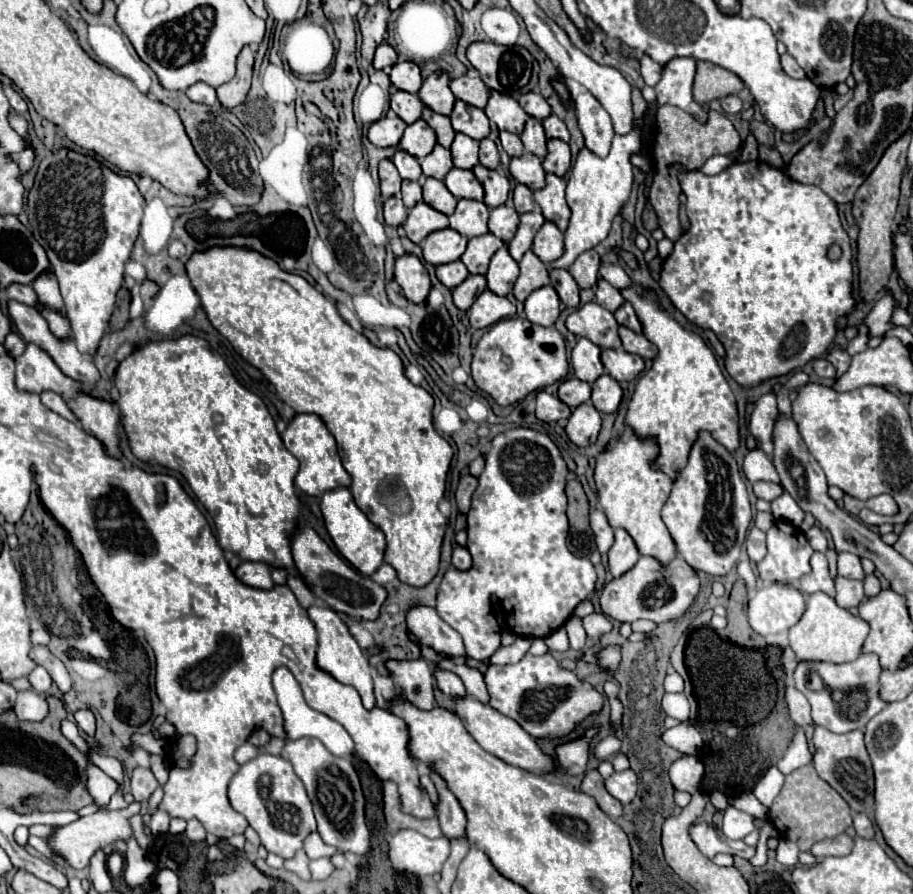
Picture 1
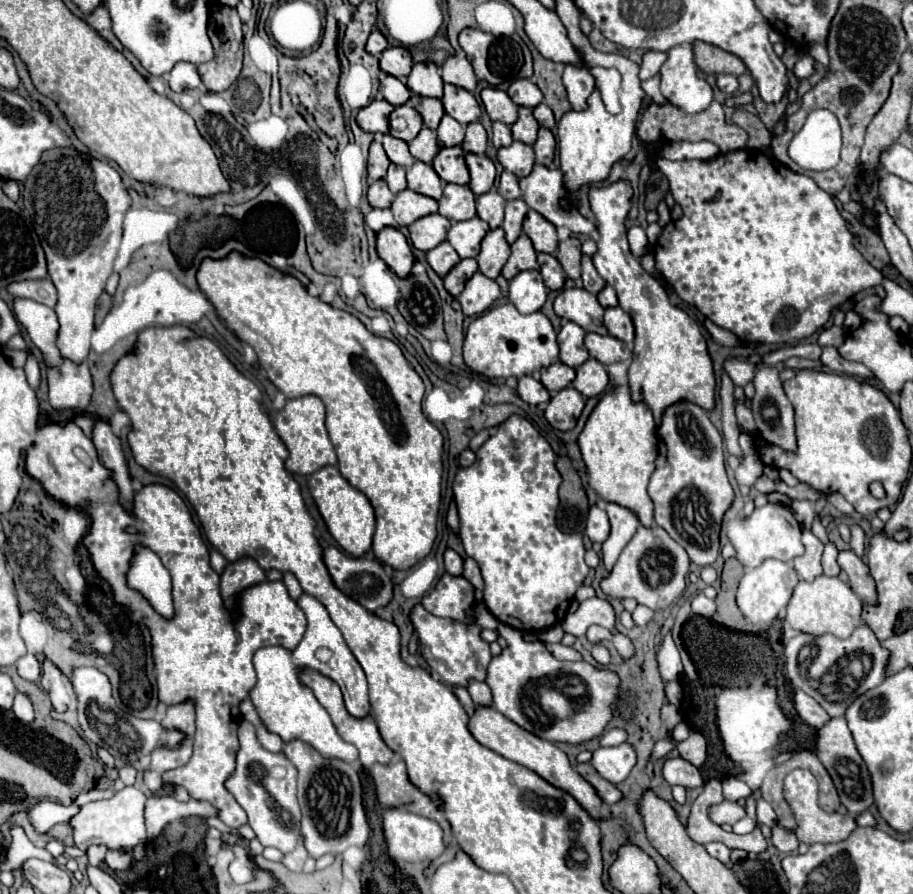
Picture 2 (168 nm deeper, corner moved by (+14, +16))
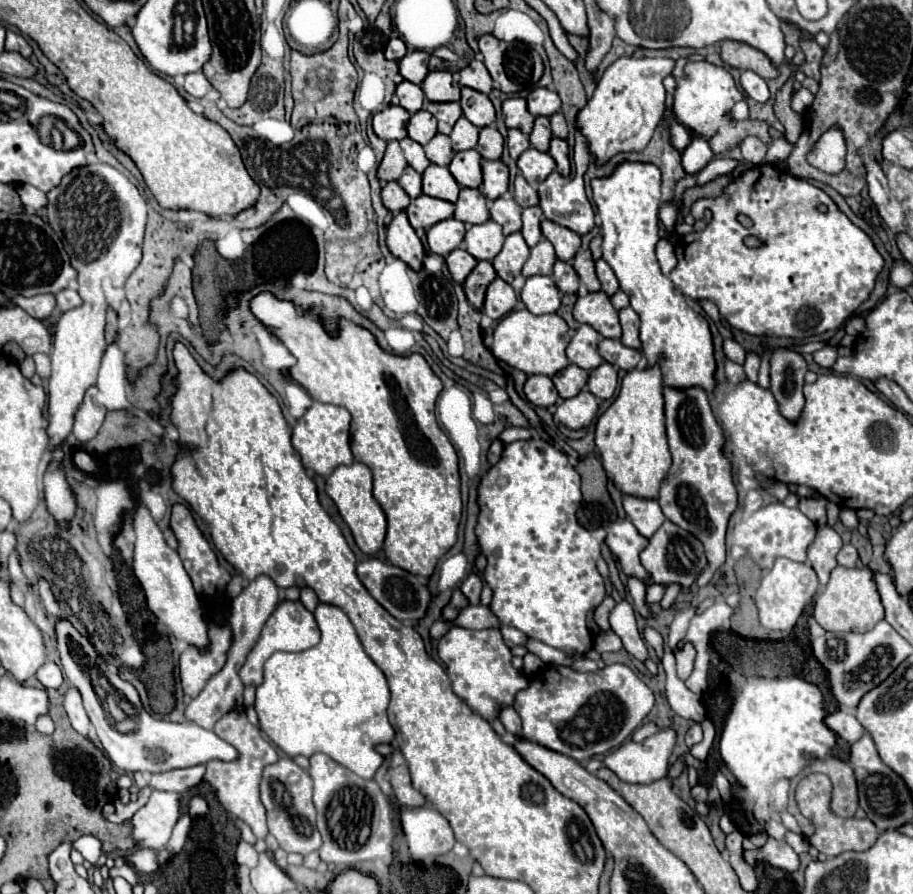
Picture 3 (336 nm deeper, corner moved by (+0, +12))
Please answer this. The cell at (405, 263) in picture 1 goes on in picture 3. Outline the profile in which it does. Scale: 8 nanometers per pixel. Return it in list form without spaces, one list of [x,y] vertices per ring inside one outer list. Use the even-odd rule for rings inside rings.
[[[398,212],[394,216],[392,224],[386,230],[386,244],[388,244],[390,252],[396,258],[400,258],[402,262],[406,262],[412,270],[418,272],[422,268],[424,246],[422,246],[420,238],[416,236],[414,228],[410,228],[406,212]]]

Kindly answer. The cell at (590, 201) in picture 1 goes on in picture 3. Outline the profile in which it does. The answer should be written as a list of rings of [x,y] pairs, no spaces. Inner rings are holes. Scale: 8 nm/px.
[[[618,58],[614,64],[610,64],[604,70],[604,74],[594,90],[594,96],[576,116],[576,126],[578,126],[580,134],[586,138],[588,150],[590,150],[596,166],[608,164],[608,160],[612,156],[616,156],[618,152],[642,152],[646,148],[646,144],[650,142],[650,138],[664,114],[666,90],[662,88],[662,80],[672,72],[672,68],[674,68],[674,60],[670,60],[670,58]]]

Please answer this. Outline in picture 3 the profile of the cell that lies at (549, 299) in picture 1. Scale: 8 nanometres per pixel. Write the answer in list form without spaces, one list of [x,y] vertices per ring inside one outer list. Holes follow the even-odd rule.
[[[530,276],[526,278],[520,298],[532,314],[550,314],[558,310],[562,292],[558,292],[552,276]]]

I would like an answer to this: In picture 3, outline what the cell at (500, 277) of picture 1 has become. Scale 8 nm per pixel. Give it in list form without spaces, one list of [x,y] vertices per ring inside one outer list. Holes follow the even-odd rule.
[[[514,232],[510,236],[506,236],[504,246],[500,250],[500,254],[492,260],[496,274],[504,280],[504,282],[512,282],[516,276],[520,276],[522,264],[528,258],[528,246],[522,238],[520,232]]]

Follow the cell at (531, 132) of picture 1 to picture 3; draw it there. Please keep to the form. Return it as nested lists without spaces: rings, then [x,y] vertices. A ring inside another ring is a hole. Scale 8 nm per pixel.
[[[538,116],[534,120],[534,130],[530,134],[530,144],[540,150],[540,152],[548,152],[552,140],[552,132],[550,132],[550,120],[546,116]]]

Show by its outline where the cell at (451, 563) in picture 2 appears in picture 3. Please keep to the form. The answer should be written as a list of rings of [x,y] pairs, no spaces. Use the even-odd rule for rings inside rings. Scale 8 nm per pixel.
[[[470,574],[470,576],[462,582],[460,590],[462,590],[464,596],[470,600],[470,604],[478,604],[478,602],[480,602],[480,590],[482,590],[482,580],[480,580],[480,576],[478,576],[478,574]]]

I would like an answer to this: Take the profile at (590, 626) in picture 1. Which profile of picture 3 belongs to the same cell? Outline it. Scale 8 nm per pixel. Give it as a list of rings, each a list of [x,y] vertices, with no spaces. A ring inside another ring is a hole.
[[[620,600],[612,612],[610,612],[610,626],[612,626],[612,632],[620,636],[624,648],[636,656],[640,662],[644,662],[648,658],[648,652],[646,652],[646,646],[644,646],[644,640],[636,628],[636,618],[634,618],[634,610],[632,606],[626,602],[626,600]]]

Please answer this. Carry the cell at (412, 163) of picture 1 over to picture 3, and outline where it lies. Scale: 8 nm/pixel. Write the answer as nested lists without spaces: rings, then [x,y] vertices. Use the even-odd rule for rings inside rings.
[[[410,138],[400,140],[400,146],[402,146],[402,152],[404,152],[404,156],[406,156],[406,162],[408,162],[416,172],[422,174],[422,172],[428,168],[428,164],[430,164],[430,160],[428,160],[426,154],[424,154],[424,148],[422,148],[418,142],[410,140]]]

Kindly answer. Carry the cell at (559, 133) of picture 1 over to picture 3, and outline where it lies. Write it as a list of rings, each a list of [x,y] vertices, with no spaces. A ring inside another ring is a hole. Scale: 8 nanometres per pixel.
[[[556,112],[550,116],[550,122],[552,122],[552,134],[556,138],[566,138],[568,136],[568,128],[566,128],[566,120],[564,120],[564,114],[562,112]]]

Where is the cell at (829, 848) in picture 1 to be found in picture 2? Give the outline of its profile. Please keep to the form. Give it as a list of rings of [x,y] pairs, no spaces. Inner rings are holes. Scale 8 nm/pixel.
[[[796,770],[796,772],[790,772],[784,780],[784,798],[788,802],[788,806],[792,808],[792,814],[798,822],[798,828],[796,828],[796,836],[800,842],[806,842],[806,844],[814,844],[814,842],[822,842],[822,844],[830,844],[830,842],[842,842],[846,840],[852,830],[858,826],[854,816],[846,814],[838,814],[838,812],[824,812],[820,806],[818,806],[818,782],[816,778],[812,776],[812,772],[808,770]]]

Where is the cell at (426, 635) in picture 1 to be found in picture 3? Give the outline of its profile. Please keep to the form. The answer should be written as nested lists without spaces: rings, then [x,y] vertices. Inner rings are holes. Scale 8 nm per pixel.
[[[452,624],[438,640],[438,656],[446,666],[454,692],[486,720],[498,716],[498,704],[512,704],[516,692],[526,688],[526,678],[522,678],[522,674],[510,664],[512,652],[498,628],[468,630]]]

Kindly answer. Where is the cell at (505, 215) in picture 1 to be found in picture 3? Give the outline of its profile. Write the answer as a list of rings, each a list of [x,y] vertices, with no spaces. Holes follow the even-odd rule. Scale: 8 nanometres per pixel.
[[[496,198],[490,206],[490,218],[504,228],[506,236],[522,228],[520,214],[522,214],[522,208],[516,204],[514,198]]]

